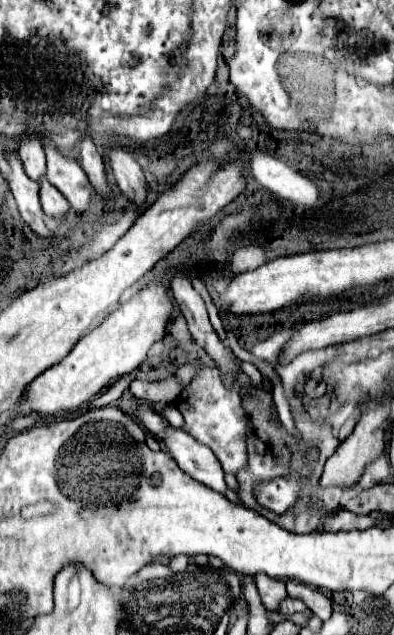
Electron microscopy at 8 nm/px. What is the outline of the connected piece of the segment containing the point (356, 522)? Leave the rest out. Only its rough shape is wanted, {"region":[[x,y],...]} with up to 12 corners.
{"region":[[337,511],[325,519],[325,531],[353,531],[377,525],[369,515]]}

